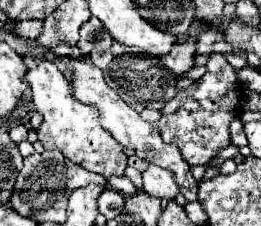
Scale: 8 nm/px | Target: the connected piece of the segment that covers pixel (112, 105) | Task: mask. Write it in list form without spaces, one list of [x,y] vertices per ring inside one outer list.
[[[70,61],[68,69],[74,73],[74,83],[72,83],[72,93],[78,101],[82,103],[92,103],[100,109],[100,117],[102,117],[102,127],[106,131],[112,133],[112,137],[126,149],[134,149],[136,155],[140,159],[146,159],[154,165],[158,165],[164,169],[172,171],[176,175],[176,181],[180,185],[180,191],[182,195],[188,199],[188,201],[196,201],[198,199],[198,181],[192,177],[190,173],[190,167],[188,163],[184,163],[182,155],[180,155],[180,149],[176,145],[168,145],[160,139],[160,131],[156,131],[156,127],[148,121],[144,121],[140,117],[140,113],[136,109],[132,109],[104,79],[102,71],[98,67],[94,67],[92,63],[88,65],[86,61]]]

